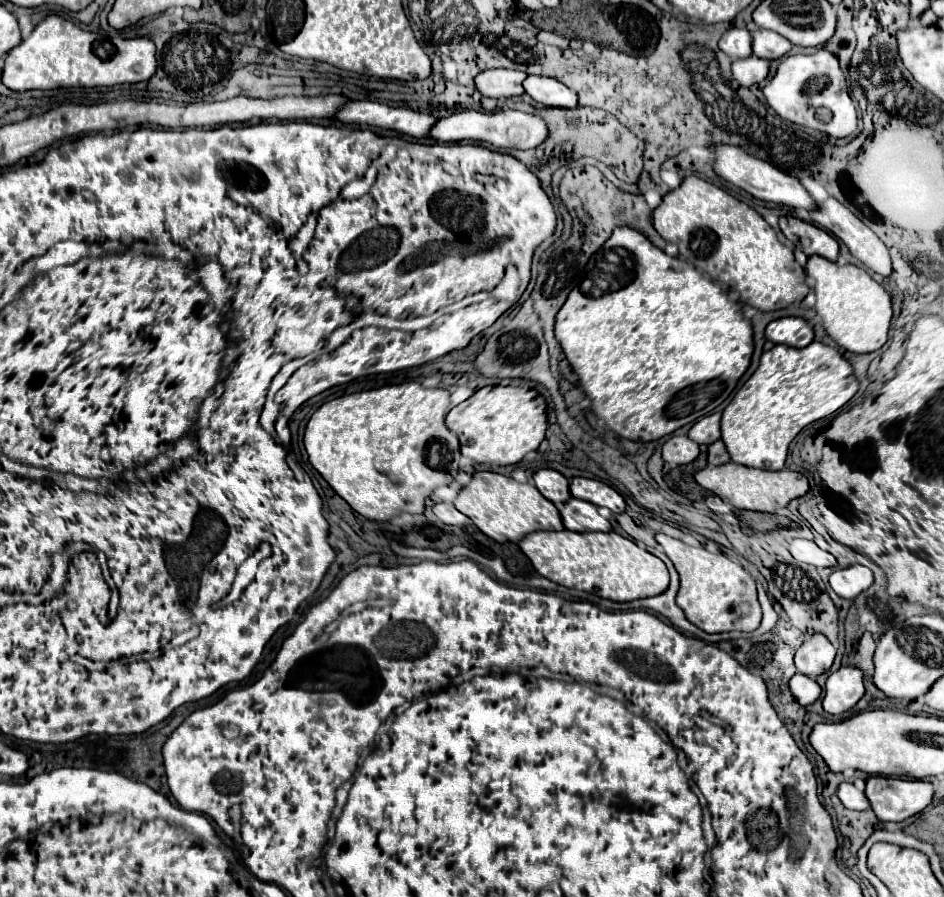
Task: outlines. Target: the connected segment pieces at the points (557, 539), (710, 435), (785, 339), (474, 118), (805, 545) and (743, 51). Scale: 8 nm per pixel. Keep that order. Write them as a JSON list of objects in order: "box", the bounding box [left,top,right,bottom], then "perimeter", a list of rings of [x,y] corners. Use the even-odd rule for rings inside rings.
[{"box":[520,532,670,602],"perimeter":[[[532,532],[520,540],[520,548],[530,558],[540,576],[566,588],[594,592],[614,602],[630,602],[656,596],[664,592],[670,582],[668,568],[658,556],[650,554],[644,548],[638,548],[632,540],[616,532]]]},{"box":[688,412,722,444],"perimeter":[[[720,412],[708,414],[704,418],[700,418],[696,424],[692,424],[692,428],[688,430],[688,436],[698,442],[698,444],[712,444],[716,442],[722,434],[720,434]]]},{"box":[766,318,814,348],"perimeter":[[[778,318],[766,326],[766,338],[774,344],[804,348],[814,340],[814,332],[804,318]]]},{"box":[428,110,546,148],"perimeter":[[[464,110],[458,114],[452,114],[448,118],[440,118],[434,126],[428,138],[436,142],[480,142],[480,144],[492,144],[494,148],[536,148],[546,140],[546,124],[542,118],[518,110],[500,110],[500,112],[476,112],[476,110]]]},{"box":[790,538,836,568],"perimeter":[[[796,538],[790,542],[790,554],[798,560],[798,562],[806,562],[806,564],[812,564],[812,566],[818,566],[818,568],[828,568],[828,566],[836,566],[836,558],[826,552],[826,550],[820,550],[812,540],[802,540],[802,538]]]},{"box":[718,26,752,60],"perimeter":[[[732,26],[730,30],[724,32],[724,36],[718,42],[720,50],[726,52],[732,60],[738,58],[748,58],[752,56],[752,36],[746,28],[736,28]]]}]

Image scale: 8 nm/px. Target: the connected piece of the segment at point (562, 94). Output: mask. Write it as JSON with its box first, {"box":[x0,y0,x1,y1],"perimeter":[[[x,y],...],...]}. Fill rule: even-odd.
{"box":[524,76,578,108],"perimeter":[[[528,76],[524,80],[524,90],[534,102],[548,106],[548,108],[552,108],[552,106],[576,108],[578,106],[578,94],[554,78]]]}

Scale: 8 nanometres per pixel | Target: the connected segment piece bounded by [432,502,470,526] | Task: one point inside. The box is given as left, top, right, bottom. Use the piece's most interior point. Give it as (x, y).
(447, 513)

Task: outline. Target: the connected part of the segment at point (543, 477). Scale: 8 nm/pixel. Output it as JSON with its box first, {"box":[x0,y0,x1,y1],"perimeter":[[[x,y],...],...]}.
{"box":[534,468,570,506],"perimeter":[[[544,468],[544,470],[538,470],[534,474],[534,484],[536,488],[550,500],[554,502],[556,506],[564,504],[570,500],[570,488],[568,488],[568,480],[556,472],[556,470],[550,470],[550,468]]]}

